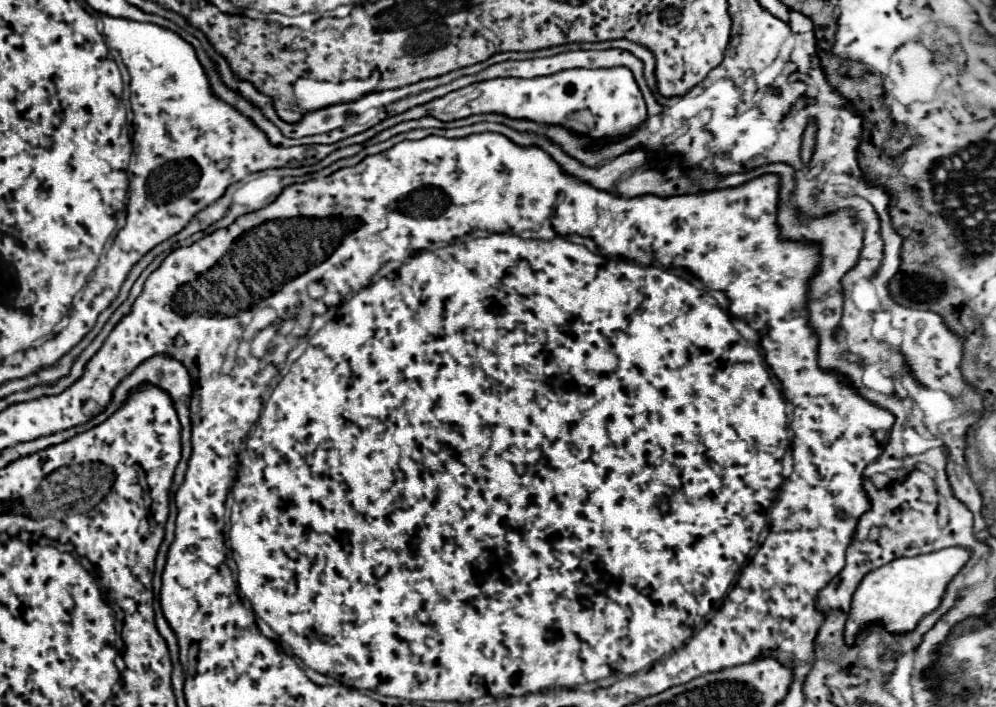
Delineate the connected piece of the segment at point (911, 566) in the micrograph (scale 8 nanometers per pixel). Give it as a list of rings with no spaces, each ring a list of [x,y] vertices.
[[[944,548],[914,558],[898,558],[876,568],[874,572],[868,572],[852,598],[846,622],[846,644],[854,644],[856,634],[862,630],[862,626],[876,620],[882,622],[882,626],[894,634],[914,630],[922,616],[938,608],[946,584],[960,572],[968,558],[968,550]]]

